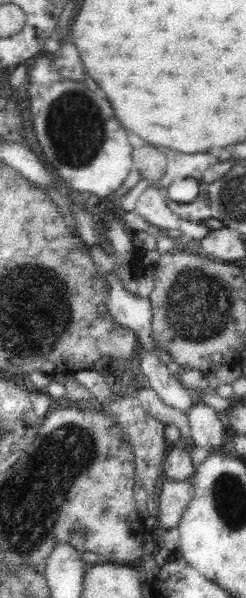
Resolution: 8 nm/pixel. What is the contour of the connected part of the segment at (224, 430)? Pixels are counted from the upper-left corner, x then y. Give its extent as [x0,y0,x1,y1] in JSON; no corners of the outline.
[187,403,229,449]

